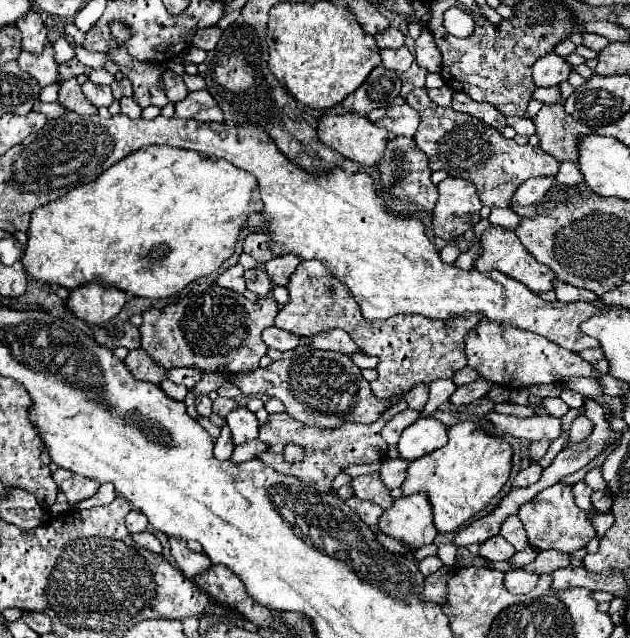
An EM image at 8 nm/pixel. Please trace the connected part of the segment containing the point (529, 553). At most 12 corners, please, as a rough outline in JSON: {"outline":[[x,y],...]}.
{"outline":[[527,546],[509,558],[513,568],[523,568],[533,562],[537,550]]}

